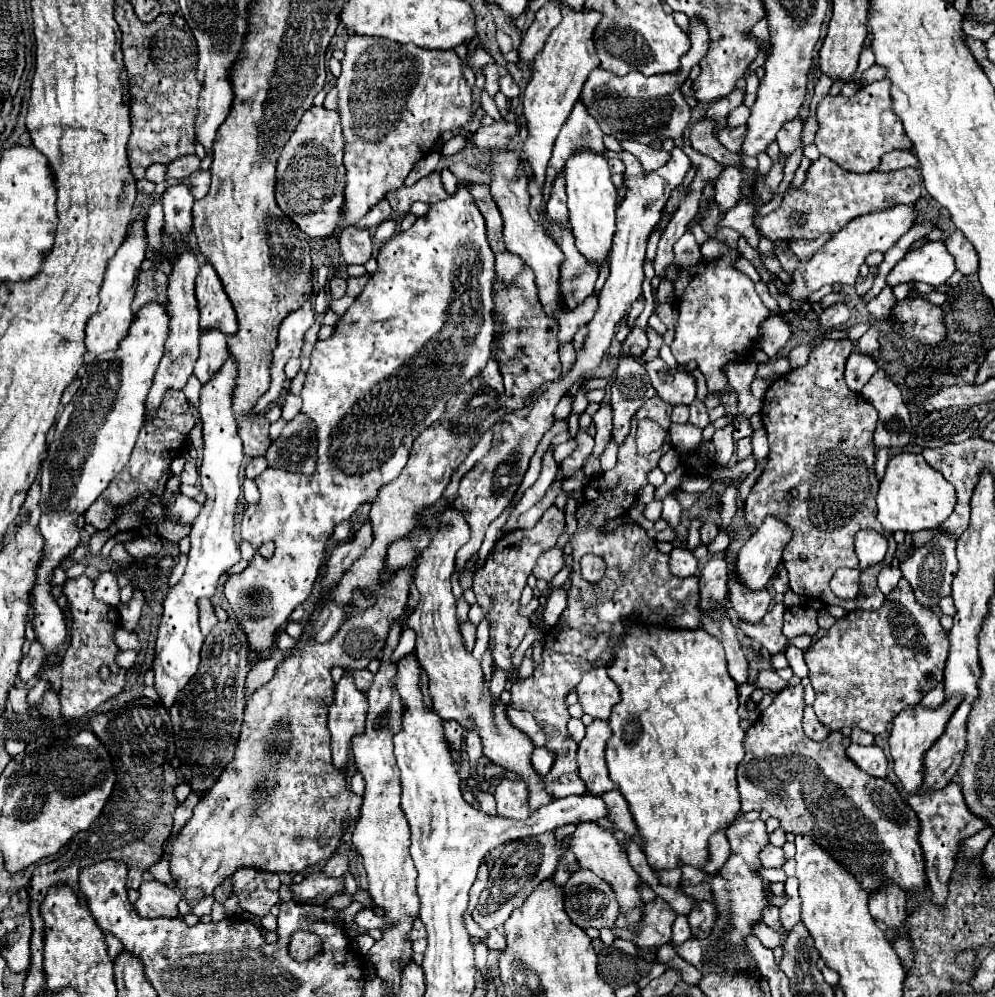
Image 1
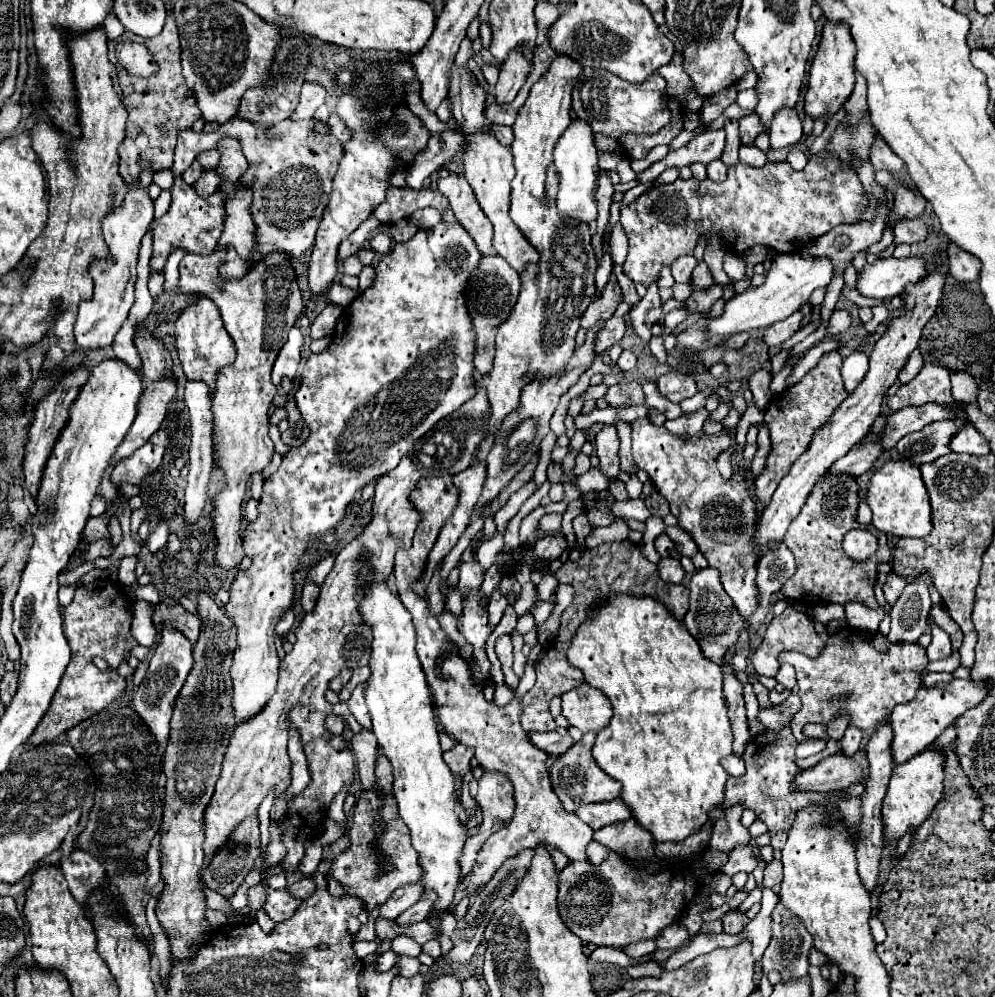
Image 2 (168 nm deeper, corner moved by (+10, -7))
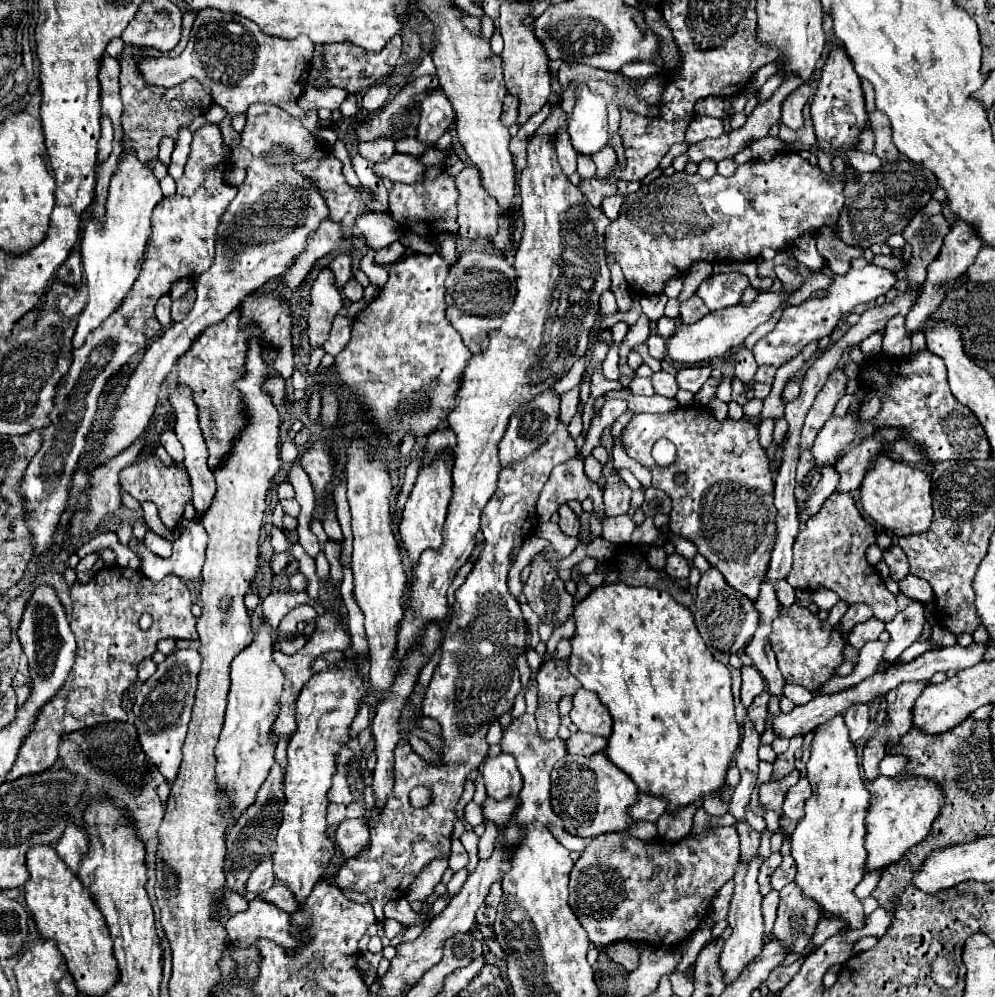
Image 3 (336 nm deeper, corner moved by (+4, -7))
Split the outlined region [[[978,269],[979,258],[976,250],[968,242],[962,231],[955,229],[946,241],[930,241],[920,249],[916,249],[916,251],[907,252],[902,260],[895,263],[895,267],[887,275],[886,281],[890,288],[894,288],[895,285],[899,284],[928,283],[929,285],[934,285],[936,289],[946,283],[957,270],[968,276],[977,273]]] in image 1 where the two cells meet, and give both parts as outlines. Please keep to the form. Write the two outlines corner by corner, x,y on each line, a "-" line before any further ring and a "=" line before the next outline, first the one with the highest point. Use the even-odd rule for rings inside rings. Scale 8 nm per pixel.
955,229
952,234
944,241
948,251
955,259
956,268
963,275
968,276
978,272
979,258
972,244
968,242
966,236
=
930,241
916,251
907,252
902,260
895,263
886,281
890,288
899,284
928,283
936,289
946,283
955,271
955,259
944,241

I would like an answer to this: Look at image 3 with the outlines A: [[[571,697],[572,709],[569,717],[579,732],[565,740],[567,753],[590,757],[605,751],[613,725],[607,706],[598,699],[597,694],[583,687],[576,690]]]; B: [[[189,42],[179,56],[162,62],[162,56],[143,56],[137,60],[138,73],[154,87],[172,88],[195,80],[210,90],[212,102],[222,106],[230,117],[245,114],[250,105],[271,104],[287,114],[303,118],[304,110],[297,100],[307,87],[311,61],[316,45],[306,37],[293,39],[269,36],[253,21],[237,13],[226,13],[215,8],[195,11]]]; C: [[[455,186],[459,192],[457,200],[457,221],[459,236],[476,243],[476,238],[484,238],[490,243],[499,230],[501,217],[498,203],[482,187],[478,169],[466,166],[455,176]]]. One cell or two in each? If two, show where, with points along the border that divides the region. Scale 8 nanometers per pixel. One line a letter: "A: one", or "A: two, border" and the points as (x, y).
A: two, border (579, 731), (601, 735), (606, 739)
B: one
C: one

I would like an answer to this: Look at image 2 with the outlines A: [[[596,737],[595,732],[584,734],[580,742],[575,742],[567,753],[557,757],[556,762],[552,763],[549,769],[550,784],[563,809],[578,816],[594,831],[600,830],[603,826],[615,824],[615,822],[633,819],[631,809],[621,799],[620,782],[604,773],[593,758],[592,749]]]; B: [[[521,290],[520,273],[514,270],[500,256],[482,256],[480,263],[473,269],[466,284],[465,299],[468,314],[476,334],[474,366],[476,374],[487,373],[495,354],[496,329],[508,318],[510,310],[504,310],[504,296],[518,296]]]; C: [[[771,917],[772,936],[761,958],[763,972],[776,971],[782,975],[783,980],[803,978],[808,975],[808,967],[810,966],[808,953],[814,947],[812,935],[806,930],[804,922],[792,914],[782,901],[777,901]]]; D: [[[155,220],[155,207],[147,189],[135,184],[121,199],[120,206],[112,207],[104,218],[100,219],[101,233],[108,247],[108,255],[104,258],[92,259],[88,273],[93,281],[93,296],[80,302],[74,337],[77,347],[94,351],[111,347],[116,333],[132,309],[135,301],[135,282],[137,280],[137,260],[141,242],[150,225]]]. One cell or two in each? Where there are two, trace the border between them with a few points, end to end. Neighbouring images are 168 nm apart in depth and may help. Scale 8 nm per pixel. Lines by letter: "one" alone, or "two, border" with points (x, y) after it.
A: two, border (620, 798), (603, 802), (588, 802), (583, 804), (575, 813)
B: one
C: one
D: one

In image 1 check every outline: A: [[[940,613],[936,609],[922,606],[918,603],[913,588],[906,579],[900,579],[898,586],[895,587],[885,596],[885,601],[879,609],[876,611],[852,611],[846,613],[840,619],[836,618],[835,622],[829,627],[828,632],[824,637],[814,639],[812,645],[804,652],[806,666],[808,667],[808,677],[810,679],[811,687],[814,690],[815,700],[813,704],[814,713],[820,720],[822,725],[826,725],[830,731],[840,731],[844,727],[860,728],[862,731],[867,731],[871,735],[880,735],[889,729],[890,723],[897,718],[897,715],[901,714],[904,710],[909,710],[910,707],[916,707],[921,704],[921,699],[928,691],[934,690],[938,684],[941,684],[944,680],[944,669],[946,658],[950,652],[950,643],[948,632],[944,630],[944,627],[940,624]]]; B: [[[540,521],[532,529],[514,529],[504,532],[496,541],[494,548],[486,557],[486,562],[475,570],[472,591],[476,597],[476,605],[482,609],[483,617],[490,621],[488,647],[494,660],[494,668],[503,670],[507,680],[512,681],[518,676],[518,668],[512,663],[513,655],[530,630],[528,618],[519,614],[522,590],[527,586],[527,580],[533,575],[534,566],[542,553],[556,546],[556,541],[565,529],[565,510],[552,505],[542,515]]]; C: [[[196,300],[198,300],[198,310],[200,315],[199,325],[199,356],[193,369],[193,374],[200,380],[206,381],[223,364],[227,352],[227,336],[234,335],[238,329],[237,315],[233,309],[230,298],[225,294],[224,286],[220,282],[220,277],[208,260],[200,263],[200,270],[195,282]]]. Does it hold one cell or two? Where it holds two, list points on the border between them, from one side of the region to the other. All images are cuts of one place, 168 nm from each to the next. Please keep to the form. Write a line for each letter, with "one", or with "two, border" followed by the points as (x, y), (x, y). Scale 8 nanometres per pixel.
A: one
B: one
C: two, border (201, 328), (217, 328), (227, 335)

